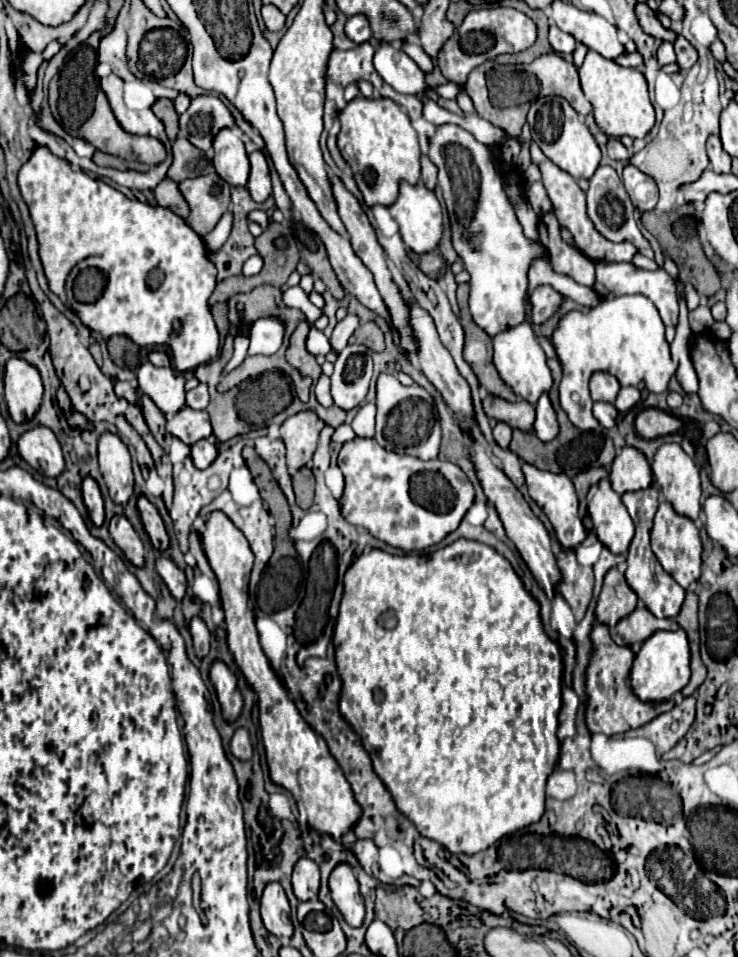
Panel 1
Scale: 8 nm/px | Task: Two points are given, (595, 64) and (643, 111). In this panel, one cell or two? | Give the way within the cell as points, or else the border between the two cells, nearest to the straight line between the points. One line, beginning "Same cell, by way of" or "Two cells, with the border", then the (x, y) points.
Same cell, by way of (618, 86)

